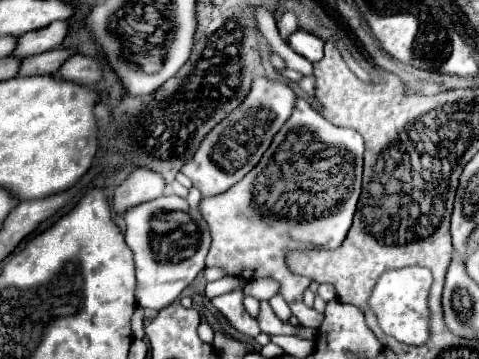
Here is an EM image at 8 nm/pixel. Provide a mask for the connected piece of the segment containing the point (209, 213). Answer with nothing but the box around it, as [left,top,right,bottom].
[200,97,364,329]

